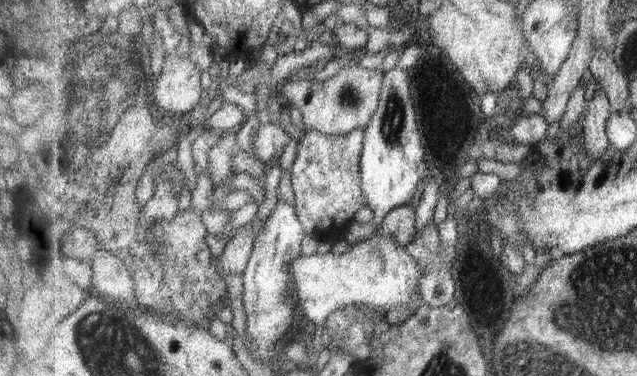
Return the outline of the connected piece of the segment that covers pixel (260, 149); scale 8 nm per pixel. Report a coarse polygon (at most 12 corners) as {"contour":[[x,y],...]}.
{"contour":[[259,126],[251,147],[268,165],[276,160],[291,136],[284,126]]}

